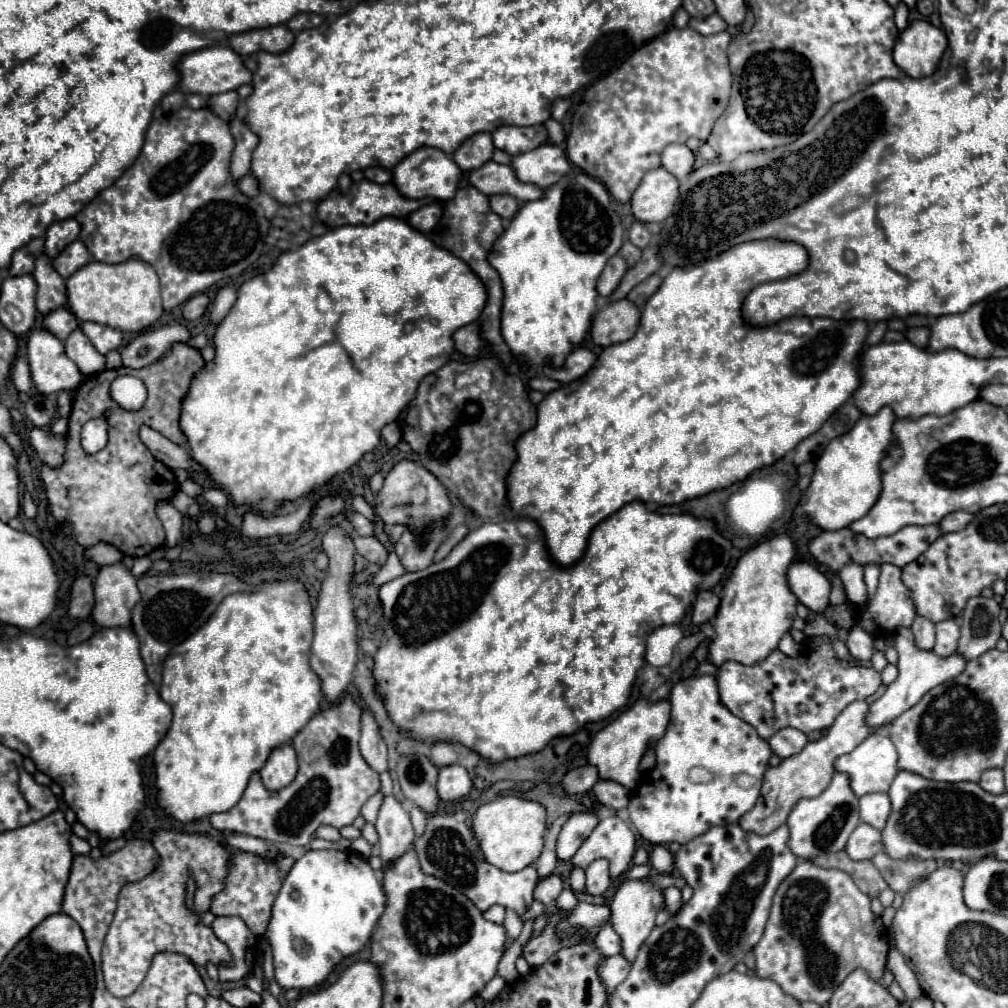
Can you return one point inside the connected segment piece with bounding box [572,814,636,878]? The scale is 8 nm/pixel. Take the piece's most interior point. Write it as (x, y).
(613, 839)

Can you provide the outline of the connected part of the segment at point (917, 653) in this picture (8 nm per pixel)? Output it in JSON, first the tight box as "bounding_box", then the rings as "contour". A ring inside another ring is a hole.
{"bounding_box":[868,628,966,728],"contour":[[[900,628],[894,632],[894,642],[896,642],[896,650],[900,654],[898,660],[898,678],[888,686],[886,694],[880,696],[872,706],[870,706],[870,714],[868,714],[868,724],[874,728],[886,726],[888,722],[892,722],[894,718],[898,718],[902,712],[906,712],[908,708],[912,708],[928,690],[932,690],[934,686],[958,676],[960,672],[964,672],[966,668],[966,658],[956,652],[950,656],[936,656],[934,650],[920,650],[916,648],[914,636],[910,628]]]}

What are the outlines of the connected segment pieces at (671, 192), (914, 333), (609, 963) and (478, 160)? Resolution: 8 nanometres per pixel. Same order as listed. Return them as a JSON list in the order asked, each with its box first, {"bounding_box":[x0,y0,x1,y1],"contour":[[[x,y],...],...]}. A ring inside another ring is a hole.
[{"bounding_box":[632,166,678,222],"contour":[[[662,166],[646,172],[632,196],[632,214],[640,222],[664,222],[676,204],[678,180]]]},{"bounding_box":[906,326,930,348],"contour":[[[926,326],[910,328],[910,330],[906,332],[906,338],[908,338],[912,344],[916,344],[916,346],[924,348],[924,346],[928,344],[928,338],[930,338],[930,328],[926,328]]]},{"bounding_box":[598,956,632,996],"contour":[[[610,956],[606,958],[600,968],[598,968],[598,976],[602,978],[602,982],[606,984],[608,996],[614,992],[614,988],[628,976],[632,964],[628,960],[624,960],[624,956]]]},{"bounding_box":[452,132,494,170],"contour":[[[482,132],[482,134],[476,134],[476,136],[470,136],[468,140],[464,140],[464,144],[460,144],[460,148],[452,154],[454,162],[464,170],[472,170],[472,168],[480,168],[484,166],[492,154],[494,154],[494,144],[492,144],[492,134],[488,132]],[[490,148],[492,148],[492,154],[490,154]]]}]

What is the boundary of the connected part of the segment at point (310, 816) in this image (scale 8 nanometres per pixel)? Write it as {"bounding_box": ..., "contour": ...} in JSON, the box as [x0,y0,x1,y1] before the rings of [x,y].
{"bounding_box":[210,694,380,846],"contour":[[[344,694],[338,704],[314,714],[312,720],[294,736],[300,764],[294,782],[280,792],[272,792],[264,788],[260,774],[254,772],[240,802],[228,812],[216,812],[210,816],[212,826],[220,832],[238,832],[276,844],[304,846],[322,824],[336,828],[352,824],[360,814],[362,804],[380,790],[378,772],[368,768],[358,750],[360,712],[362,708],[354,698]]]}

